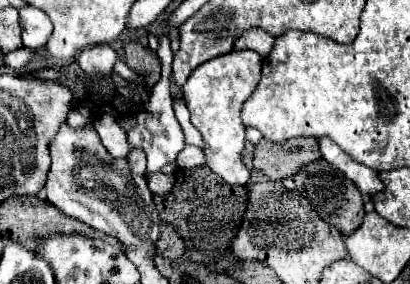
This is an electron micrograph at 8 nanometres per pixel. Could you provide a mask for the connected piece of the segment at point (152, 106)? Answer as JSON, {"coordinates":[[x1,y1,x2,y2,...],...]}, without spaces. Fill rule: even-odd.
{"coordinates":[[168,35,160,37,158,41,158,49,156,49,160,61,162,61,162,79,154,85,152,95,148,99,148,103,144,105,144,109,138,113,138,125,128,133,128,143,132,147,140,147,144,149,144,153,148,155,148,169,146,169,146,177,150,173,160,171,164,165,172,163,178,153,184,149,184,133,182,127,174,115,172,109,172,95,170,95,170,83,172,83,172,49,170,49,170,39]]}

